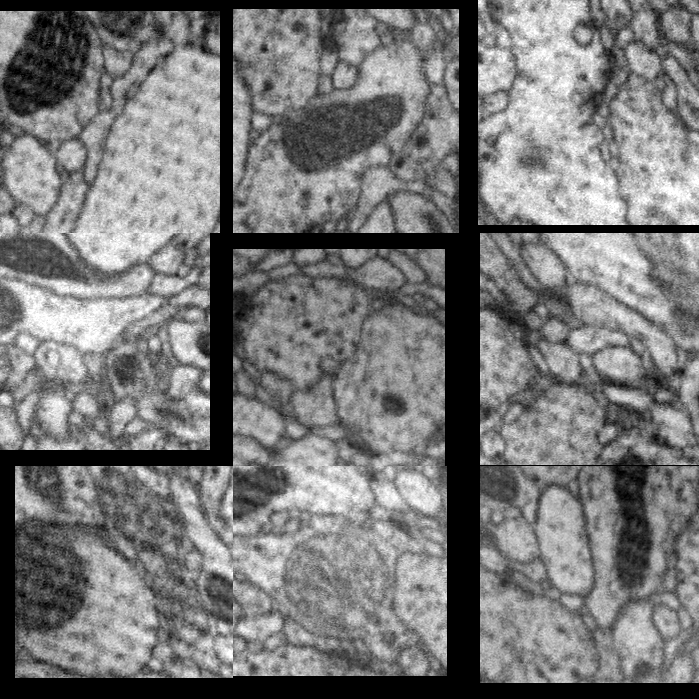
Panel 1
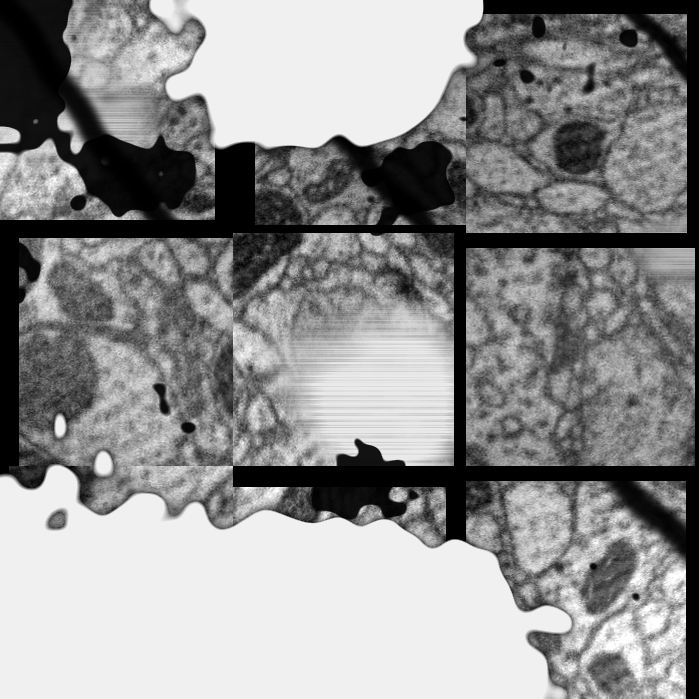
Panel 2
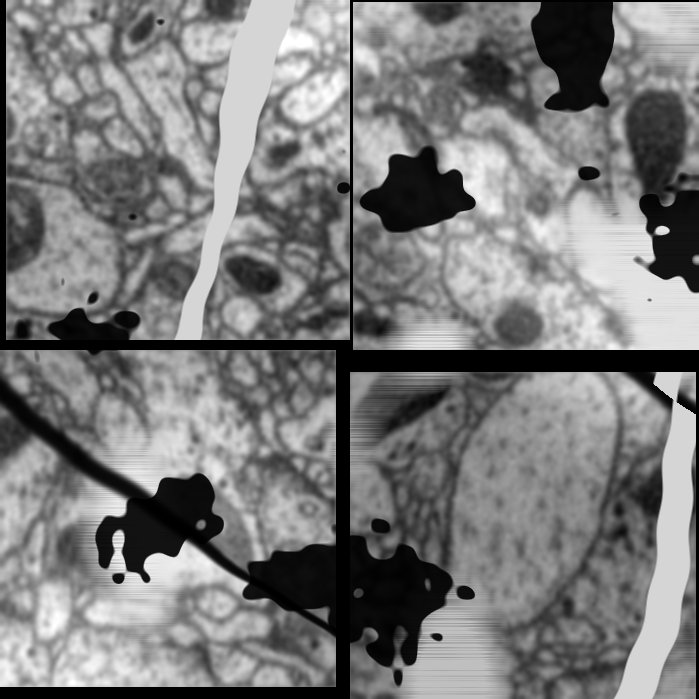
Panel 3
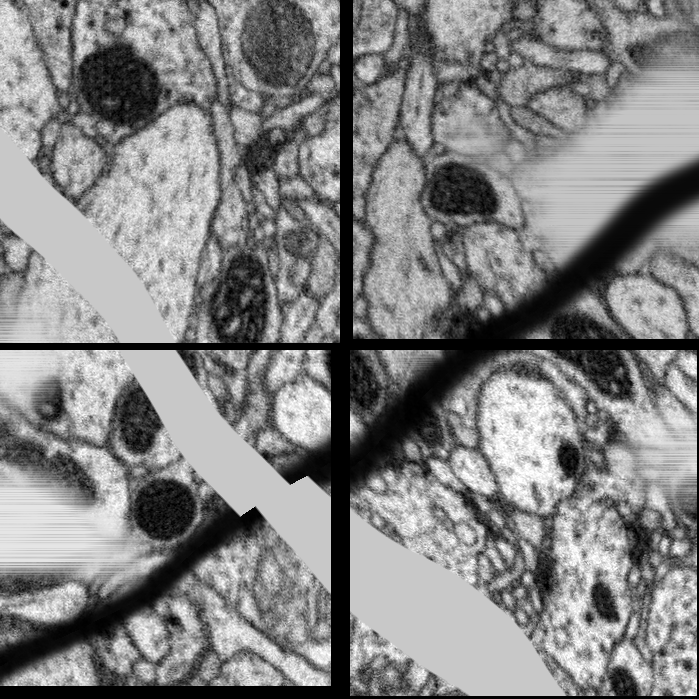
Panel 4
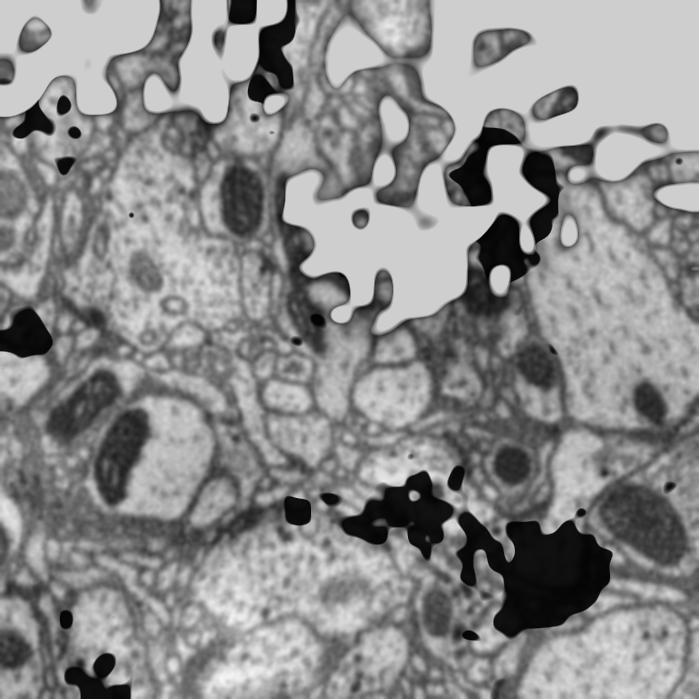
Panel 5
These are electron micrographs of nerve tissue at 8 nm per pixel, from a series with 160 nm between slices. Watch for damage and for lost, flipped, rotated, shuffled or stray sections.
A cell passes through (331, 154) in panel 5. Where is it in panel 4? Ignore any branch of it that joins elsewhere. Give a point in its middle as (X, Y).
(366, 121)

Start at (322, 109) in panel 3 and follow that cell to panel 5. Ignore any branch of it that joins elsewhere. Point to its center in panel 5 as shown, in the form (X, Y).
(289, 398)

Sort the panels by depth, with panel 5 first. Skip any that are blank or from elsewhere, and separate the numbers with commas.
5, 4, 2, 1, 3

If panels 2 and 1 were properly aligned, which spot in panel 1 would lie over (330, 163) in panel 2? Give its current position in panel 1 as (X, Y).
(535, 432)

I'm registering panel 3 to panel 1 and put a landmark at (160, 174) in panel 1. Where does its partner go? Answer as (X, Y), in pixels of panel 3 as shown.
(507, 508)

